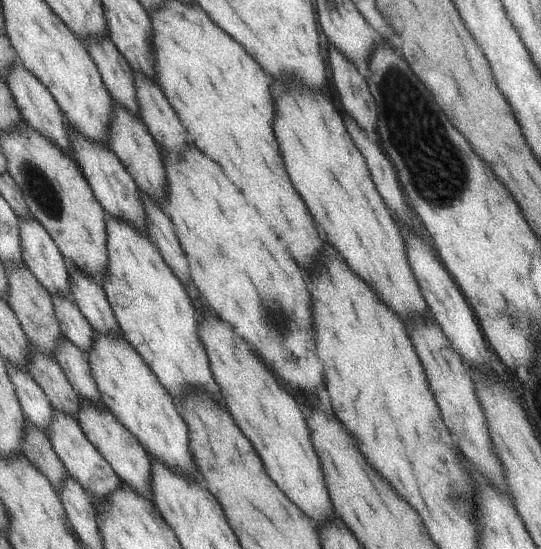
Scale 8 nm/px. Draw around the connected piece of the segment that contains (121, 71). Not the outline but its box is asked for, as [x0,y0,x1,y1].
[85,36,140,118]

